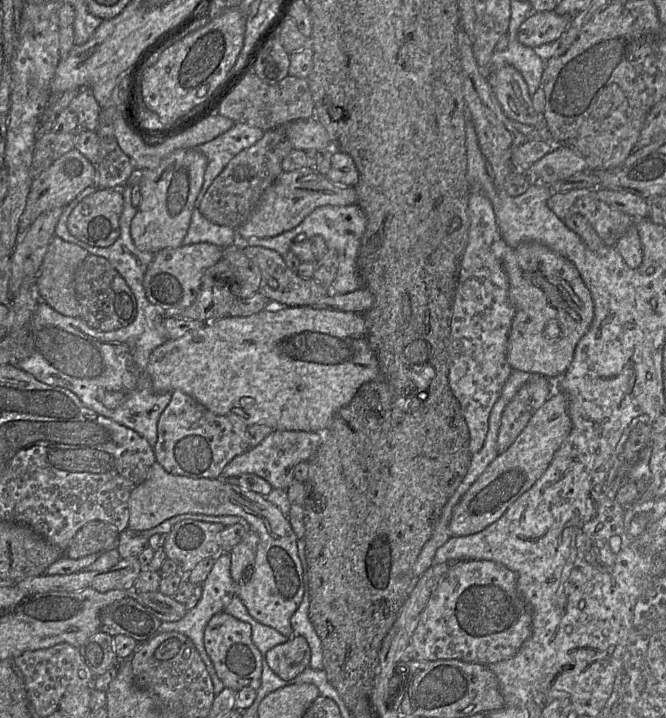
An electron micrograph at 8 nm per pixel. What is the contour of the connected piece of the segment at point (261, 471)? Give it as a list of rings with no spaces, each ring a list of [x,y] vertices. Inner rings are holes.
[[[273,430],[256,447],[232,459],[222,471],[221,478],[239,478],[252,474],[266,480],[273,489],[286,490],[294,481],[293,471],[300,462],[308,462],[323,441],[323,432]]]

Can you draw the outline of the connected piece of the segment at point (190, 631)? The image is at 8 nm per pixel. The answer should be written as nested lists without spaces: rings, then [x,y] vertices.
[[[220,552],[219,555],[215,558],[214,565],[209,575],[207,576],[205,581],[202,584],[200,584],[202,586],[202,594],[196,606],[190,611],[188,611],[186,615],[179,621],[162,622],[158,628],[157,633],[160,634],[175,631],[178,633],[182,633],[191,639],[209,672],[209,675],[213,683],[213,692],[215,696],[218,695],[224,689],[225,686],[222,683],[222,681],[218,678],[215,667],[205,649],[204,631],[211,618],[214,615],[225,611],[229,603],[231,602],[232,598],[237,595],[237,585],[233,582],[231,578],[230,566],[230,553]]]

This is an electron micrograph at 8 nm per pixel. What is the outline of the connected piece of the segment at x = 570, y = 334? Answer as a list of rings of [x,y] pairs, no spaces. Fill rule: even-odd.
[[[525,242],[514,248],[505,259],[505,270],[510,301],[515,309],[507,349],[510,366],[513,370],[533,375],[562,377],[573,360],[577,343],[587,333],[594,318],[590,291],[571,261],[536,242]]]

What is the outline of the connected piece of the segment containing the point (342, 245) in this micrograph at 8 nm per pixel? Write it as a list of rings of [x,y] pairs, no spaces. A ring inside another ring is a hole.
[[[358,204],[345,206],[324,205],[313,210],[295,228],[269,238],[243,238],[235,229],[233,246],[244,249],[247,246],[260,246],[272,249],[283,257],[290,251],[295,240],[310,239],[321,236],[326,242],[328,250],[335,250],[338,254],[338,269],[336,277],[331,284],[330,294],[347,294],[364,286],[364,281],[358,272],[357,259],[360,251],[362,237],[365,233],[367,218]]]

